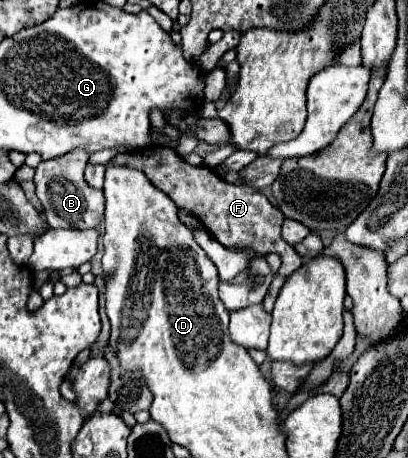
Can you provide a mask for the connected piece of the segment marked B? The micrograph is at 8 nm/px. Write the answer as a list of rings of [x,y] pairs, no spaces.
[[[75,150],[67,156],[41,162],[35,168],[33,182],[37,186],[37,198],[43,204],[43,214],[45,214],[45,220],[51,228],[85,230],[85,228],[99,226],[99,222],[103,218],[103,210],[105,210],[105,198],[103,198],[101,190],[87,186],[87,182],[83,178],[83,170],[87,166],[87,160],[89,160],[89,156],[85,150]]]

